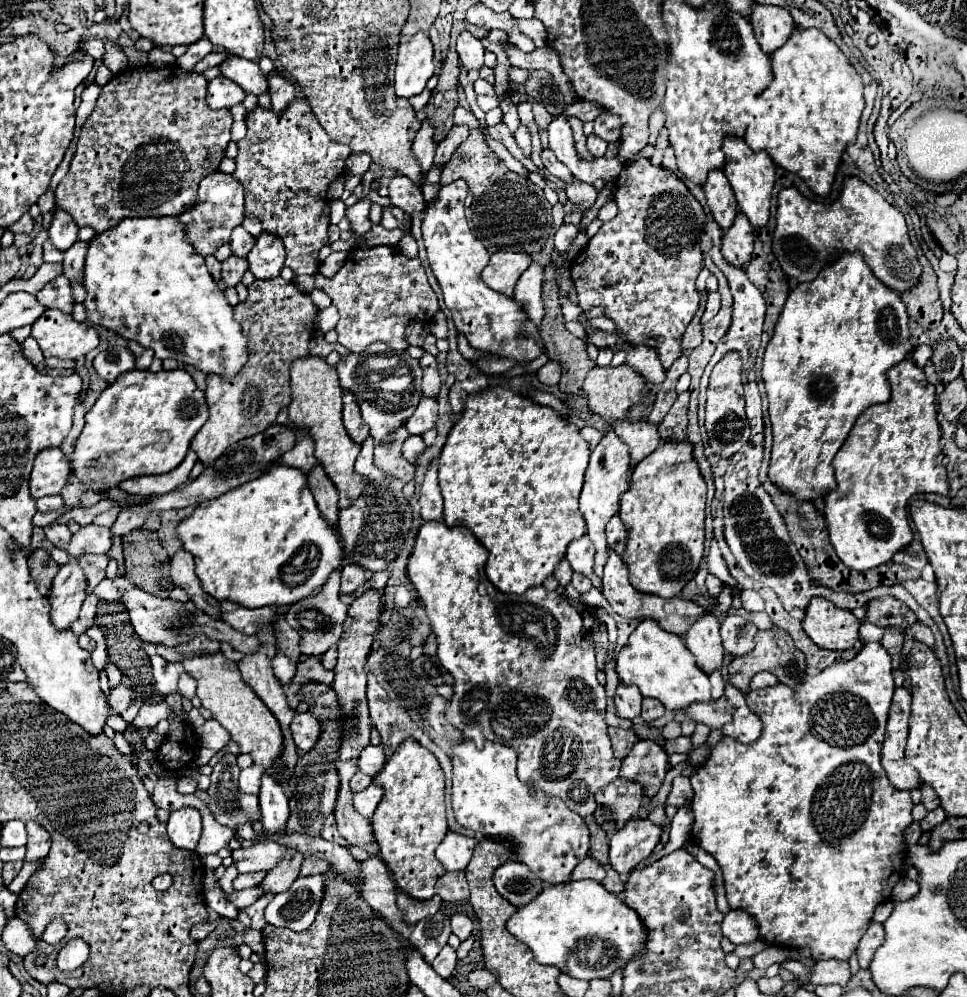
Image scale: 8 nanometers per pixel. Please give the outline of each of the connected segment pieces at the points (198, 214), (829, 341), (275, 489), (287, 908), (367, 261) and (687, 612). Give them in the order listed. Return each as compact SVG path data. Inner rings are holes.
M212 172L200 182L194 206L180 216L186 240L194 246L196 254L204 258L214 254L222 244L226 244L230 240L232 230L240 226L242 220L244 220L244 188L232 176L222 172Z
M844 252L834 264L826 266L820 276L812 282L804 282L804 284L798 284L786 304L784 304L784 310L778 318L778 324L776 324L776 330L774 330L774 336L766 348L766 354L764 354L764 368L762 368L762 378L764 378L764 384L766 384L766 394L768 394L768 402L770 402L770 422L772 422L772 432L774 432L774 444L772 444L772 458L770 458L770 466L768 466L768 478L772 484L776 484L780 490L784 490L786 494L792 494L796 496L800 502L814 502L818 498L824 498L828 492L832 492L836 488L836 482L834 482L834 468L832 468L832 460L836 456L836 452L842 448L844 440L848 438L848 432L852 430L854 422L856 422L856 416L860 416L860 412L864 412L866 408L874 406L874 404L880 404L880 402L888 402L890 400L890 384L888 384L888 378L886 378L886 372L900 364L900 360L904 360L910 352L912 352L912 344L910 344L910 320L908 320L908 314L906 314L906 306L904 302L900 300L900 294L886 288L874 274L872 270L868 268L868 264L864 264L864 258L860 252L854 252L854 254L848 254Z
M272 464L270 472L266 472L264 476L240 486L240 488L234 488L214 500L208 500L208 502L200 502L196 506L196 510L178 524L176 528L176 534L182 542L182 548L186 552L190 552L194 556L194 564L196 564L196 576L204 588L204 592L208 592L212 598L216 598L218 602L224 602L224 600L230 600L230 602L236 602L240 606L246 606L246 608L262 608L262 606L270 606L270 604L276 604L276 606L286 606L286 604L294 604L302 598L306 598L314 588L322 586L324 580L328 580L330 572L334 572L336 568L340 568L342 564L342 550L340 550L340 542L338 542L338 536L336 532L326 524L326 520L322 520L322 514L318 512L318 506L316 506L316 500L308 488L308 482L306 482L306 476L298 470L298 468L292 468L292 466L284 466L284 464Z
M324 874L298 876L288 890L276 894L266 906L266 922L294 932L306 930L314 922L314 916L320 908L324 880Z
M358 246L352 254L358 256L350 256L334 278L326 280L322 274L316 274L316 286L332 298L340 312L336 326L338 342L350 352L362 352L376 340L386 342L398 352L408 350L406 326L414 320L428 324L440 310L420 258L406 258L396 246Z
M610 550L608 564L604 566L602 582L604 582L602 592L604 592L606 600L610 602L610 606L612 606L612 610L616 614L620 614L624 618L652 618L652 620L658 622L658 626L662 630L672 632L676 636L682 636L684 632L688 632L690 624L694 624L702 616L702 612L704 612L702 606L698 606L696 602L690 602L690 600L686 600L682 596L676 596L676 598L668 598L666 600L666 598L660 598L660 596L654 596L654 594L642 594L642 592L638 592L630 584L630 580L628 580L628 568L626 568L624 560L614 550Z

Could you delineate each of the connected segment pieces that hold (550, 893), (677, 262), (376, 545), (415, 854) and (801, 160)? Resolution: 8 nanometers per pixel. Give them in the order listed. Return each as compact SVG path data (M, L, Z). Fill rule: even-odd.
M596 880L564 882L544 888L528 906L522 906L506 922L512 936L524 942L540 964L558 966L572 978L608 978L616 968L626 966L646 940L638 914Z
M640 156L624 166L616 186L618 216L600 228L600 232L584 246L584 250L580 250L570 266L578 292L578 304L582 310L590 310L594 306L604 308L604 316L616 324L616 330L622 332L628 344L654 348L664 370L670 370L672 362L684 354L680 346L682 334L698 310L700 294L694 282L702 270L700 236L704 232L706 214L682 180L666 168L652 166L650 160Z
M370 436L362 444L362 452L356 460L356 472L362 474L368 482L358 500L346 510L340 510L340 538L344 542L348 562L354 562L372 572L380 572L386 570L388 562L396 560L404 550L406 534L412 530L414 520L412 506L408 504L408 498L402 494L404 482L396 480L394 476L388 476L386 472L380 472L380 468L374 466Z
M412 738L400 744L382 772L374 778L376 784L384 786L384 798L372 818L380 858L392 872L396 886L414 900L432 898L436 894L434 884L444 874L442 864L434 856L436 846L448 832L444 780L446 778L436 756Z
M798 30L772 54L774 84L760 96L746 96L746 144L764 150L784 170L800 176L818 196L828 196L848 144L856 142L864 110L862 76L820 30Z

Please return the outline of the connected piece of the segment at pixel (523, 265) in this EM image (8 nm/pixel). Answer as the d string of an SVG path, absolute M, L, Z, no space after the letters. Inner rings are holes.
M496 252L490 256L488 266L482 272L482 280L488 288L512 296L514 286L522 272L532 264L530 254L524 252Z

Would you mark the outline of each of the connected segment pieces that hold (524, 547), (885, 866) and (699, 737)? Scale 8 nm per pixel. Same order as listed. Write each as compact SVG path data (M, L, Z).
M490 388L490 390L468 398L468 402L464 406L464 414L450 430L446 444L442 448L442 454L438 458L438 484L440 484L442 496L444 496L444 522L446 522L446 526L466 526L484 544L484 548L492 556L492 558L488 558L488 564L486 564L486 576L490 578L490 582L498 590L502 590L506 594L524 594L528 588L540 586L554 572L556 564L564 558L568 544L572 540L584 536L586 524L584 524L584 518L578 510L578 496L582 490L588 458L590 458L590 448L588 448L588 442L580 436L578 426L570 420L564 420L551 407L536 403L531 398L512 392L508 388Z
M868 642L868 644L864 644L864 648L862 648L862 650L856 654L856 658L852 658L850 662L832 664L830 668L822 670L822 672L816 674L816 676L804 676L804 680L802 680L800 686L796 686L796 688L790 688L790 686L786 686L786 684L776 684L776 686L770 686L770 688L764 688L764 690L752 690L752 692L746 694L746 702L748 702L748 708L762 720L760 738L758 738L756 742L752 742L752 744L742 744L742 742L738 742L738 740L730 740L730 738L724 738L724 736L722 736L722 740L712 748L712 754L708 756L708 760L706 760L700 768L696 768L696 772L694 772L692 778L690 778L692 788L694 788L694 796L692 796L692 802L690 802L690 806L692 806L692 810L694 810L692 840L694 840L700 848L704 848L708 854L712 854L712 858L718 862L718 866L720 866L720 870L722 870L722 874L724 874L726 898L728 898L730 908L734 908L734 910L746 910L746 912L758 922L760 938L764 938L764 940L766 940L768 944L772 944L772 946L786 946L786 948L804 948L804 946L808 946L808 948L812 950L814 960L832 960L832 958L834 958L834 960L846 960L846 962L848 962L850 956L856 952L860 938L862 938L864 932L868 930L868 924L872 922L874 908L876 908L880 902L884 902L884 898L886 898L884 892L888 892L888 898L890 898L890 892L892 892L894 884L896 884L898 880L902 880L902 876L904 876L904 858L906 858L904 830L912 824L912 808L914 808L914 804L912 804L912 800L910 800L910 792L906 792L906 790L896 790L896 788L890 784L890 780L888 780L888 776L886 776L886 772L884 772L884 768L882 768L882 764L880 764L880 750L882 750L882 742L884 742L884 734L886 734L886 718L888 718L888 708L890 708L890 702L892 702L892 694L894 694L892 662L890 662L890 656L888 656L888 652L884 650L884 646L878 644L878 642Z
M703 724L696 725L694 734L692 735L692 741L694 744L693 750L704 744L711 733L711 729Z

